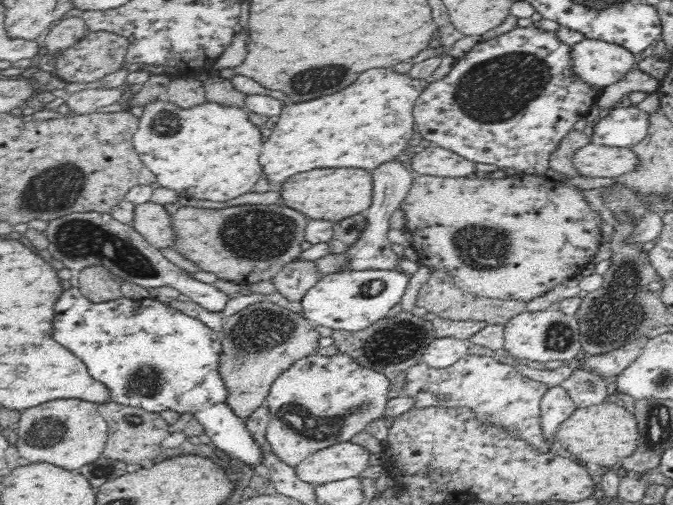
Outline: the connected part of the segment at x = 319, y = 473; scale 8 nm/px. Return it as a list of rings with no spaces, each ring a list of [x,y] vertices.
[[[351,441],[337,442],[308,456],[295,467],[300,480],[313,485],[360,477],[368,467],[369,452]]]

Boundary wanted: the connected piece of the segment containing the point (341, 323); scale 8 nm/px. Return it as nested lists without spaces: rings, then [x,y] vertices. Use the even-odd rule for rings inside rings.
[[[362,269],[361,271],[332,272],[321,276],[320,280],[302,298],[303,316],[315,326],[327,326],[332,330],[361,331],[374,324],[377,320],[386,318],[386,314],[400,303],[413,274],[394,269]]]

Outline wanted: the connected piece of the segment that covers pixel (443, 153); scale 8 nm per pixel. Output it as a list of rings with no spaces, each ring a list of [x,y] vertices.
[[[430,144],[410,158],[411,170],[416,175],[436,176],[443,178],[466,178],[475,171],[475,163],[462,158],[459,154]]]

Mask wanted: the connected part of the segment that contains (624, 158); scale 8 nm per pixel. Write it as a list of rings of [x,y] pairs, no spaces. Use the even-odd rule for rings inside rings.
[[[590,143],[574,151],[572,164],[580,176],[614,178],[630,172],[638,159],[629,148]]]

